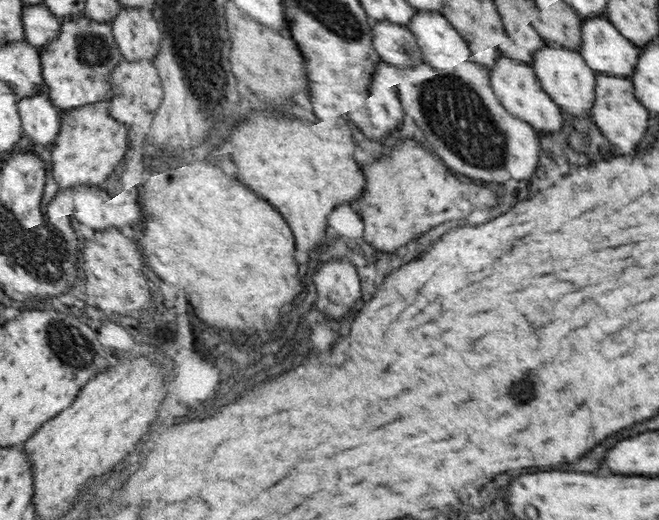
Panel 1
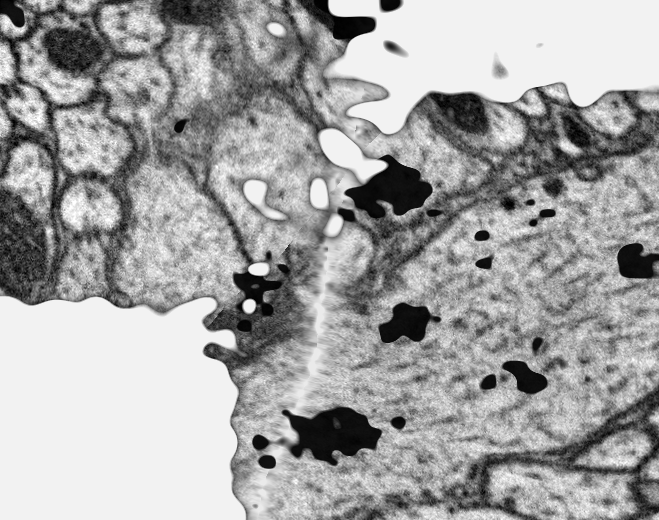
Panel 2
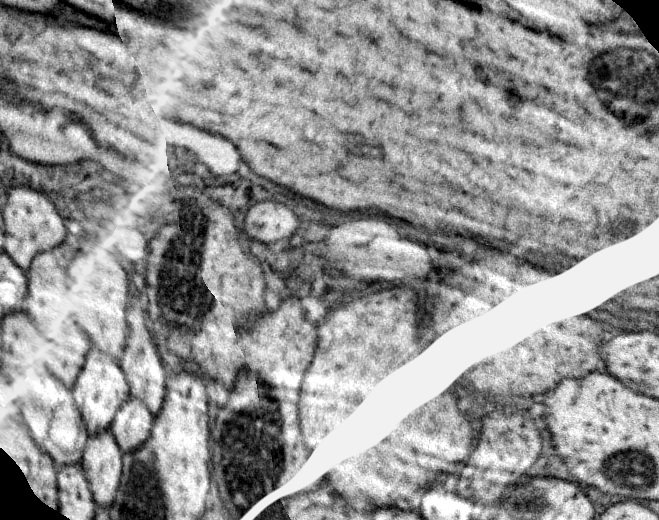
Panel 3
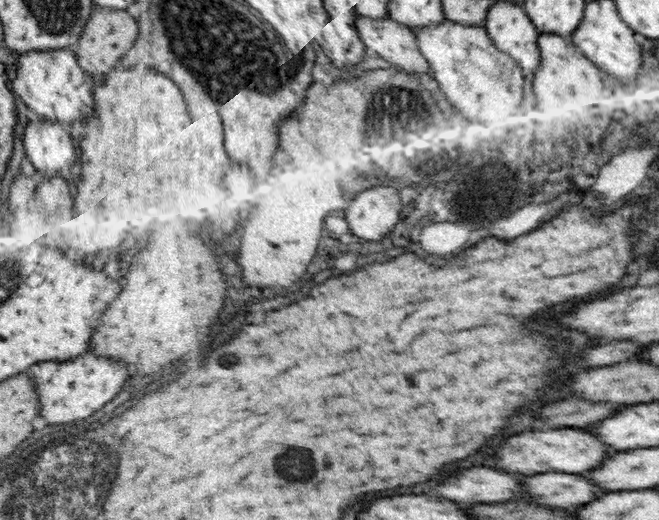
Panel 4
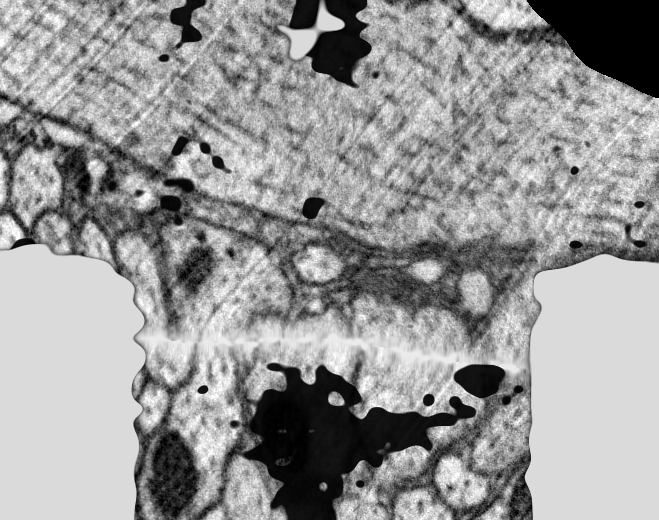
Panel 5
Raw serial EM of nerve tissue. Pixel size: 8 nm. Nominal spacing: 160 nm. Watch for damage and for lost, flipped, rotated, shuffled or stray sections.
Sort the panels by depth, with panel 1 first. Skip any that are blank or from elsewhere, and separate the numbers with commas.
1, 2, 5, 3, 4

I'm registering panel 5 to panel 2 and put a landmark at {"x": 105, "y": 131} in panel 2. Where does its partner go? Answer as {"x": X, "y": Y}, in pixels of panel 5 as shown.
{"x": 406, "y": 510}

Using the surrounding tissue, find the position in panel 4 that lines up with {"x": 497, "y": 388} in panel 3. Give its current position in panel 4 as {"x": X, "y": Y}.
{"x": 142, "y": 272}

